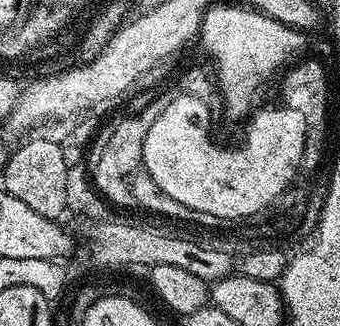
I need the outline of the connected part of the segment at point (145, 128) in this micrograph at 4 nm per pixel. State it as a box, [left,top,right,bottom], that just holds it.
[86,104,156,203]

